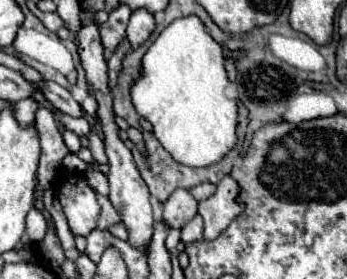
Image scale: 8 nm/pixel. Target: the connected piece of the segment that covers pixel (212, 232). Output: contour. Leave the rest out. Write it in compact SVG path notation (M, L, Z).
M225 175L219 181L217 191L199 203L199 215L205 219L205 239L215 239L239 213L241 203L235 201L237 197L237 183L233 177Z

